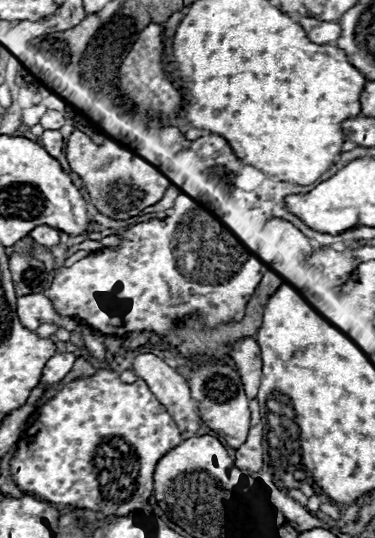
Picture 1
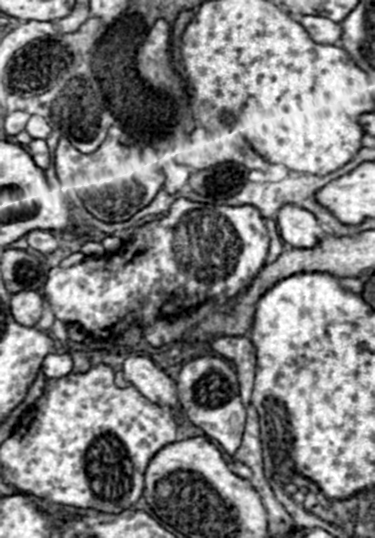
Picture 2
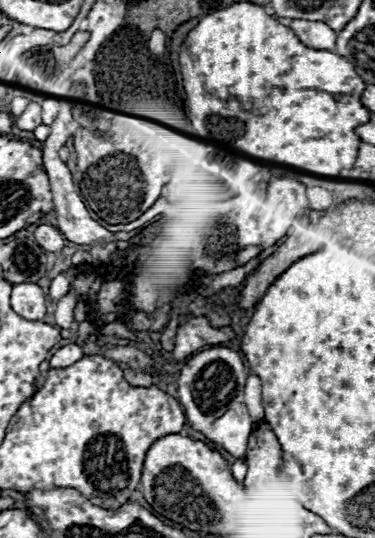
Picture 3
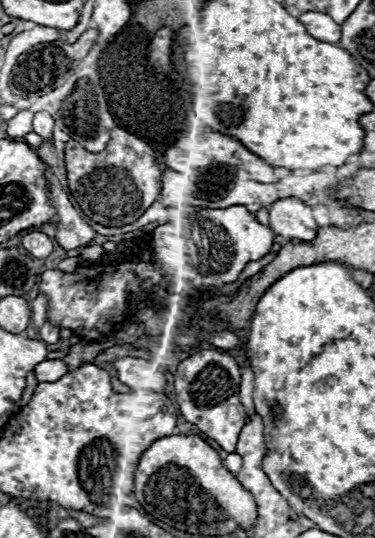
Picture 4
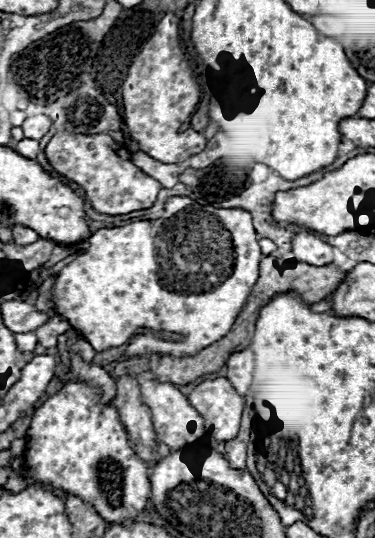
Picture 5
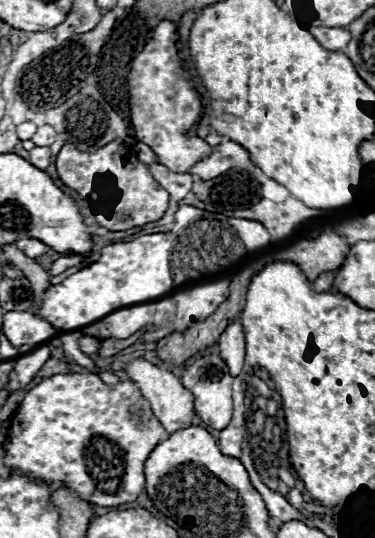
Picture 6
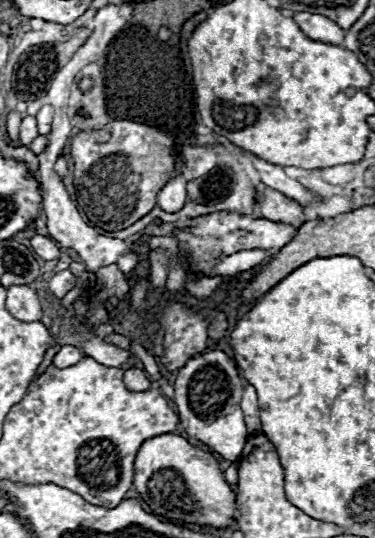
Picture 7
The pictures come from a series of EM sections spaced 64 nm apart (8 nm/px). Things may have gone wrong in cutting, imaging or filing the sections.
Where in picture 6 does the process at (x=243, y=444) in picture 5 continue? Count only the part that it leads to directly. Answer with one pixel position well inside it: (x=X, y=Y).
(x=231, y=438)

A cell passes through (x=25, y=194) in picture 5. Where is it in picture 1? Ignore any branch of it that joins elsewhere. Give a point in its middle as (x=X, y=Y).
(x=17, y=184)

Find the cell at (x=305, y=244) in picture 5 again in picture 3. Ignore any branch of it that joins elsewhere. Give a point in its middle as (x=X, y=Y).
(x=286, y=198)

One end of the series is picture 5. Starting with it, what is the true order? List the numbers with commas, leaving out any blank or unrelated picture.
5, 6, 1, 2, 4, 3, 7

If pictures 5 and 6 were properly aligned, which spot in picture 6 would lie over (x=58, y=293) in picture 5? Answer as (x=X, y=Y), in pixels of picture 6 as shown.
(x=59, y=308)

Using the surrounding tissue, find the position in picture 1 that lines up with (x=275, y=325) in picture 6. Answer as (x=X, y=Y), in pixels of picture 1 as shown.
(x=290, y=342)

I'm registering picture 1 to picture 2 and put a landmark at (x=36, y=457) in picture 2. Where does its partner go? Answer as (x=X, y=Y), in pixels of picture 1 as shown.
(x=39, y=459)

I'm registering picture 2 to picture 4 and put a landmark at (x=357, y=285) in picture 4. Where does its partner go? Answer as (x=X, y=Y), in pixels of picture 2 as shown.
(x=357, y=287)

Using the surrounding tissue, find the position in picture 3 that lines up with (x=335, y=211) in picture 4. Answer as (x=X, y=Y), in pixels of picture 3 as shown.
(x=330, y=200)

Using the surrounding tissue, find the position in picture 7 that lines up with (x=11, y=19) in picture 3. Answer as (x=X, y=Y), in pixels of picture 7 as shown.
(x=18, y=12)

